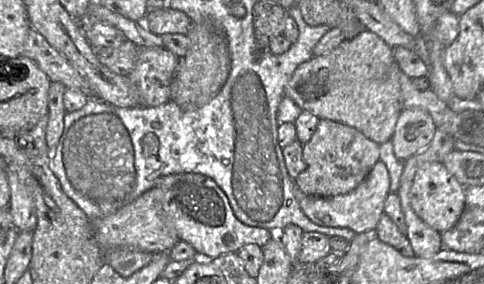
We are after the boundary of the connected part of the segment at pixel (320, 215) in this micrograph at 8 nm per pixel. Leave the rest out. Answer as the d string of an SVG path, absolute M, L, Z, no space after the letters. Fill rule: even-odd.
M380 160L354 190L343 195L334 197L307 195L295 185L296 198L303 212L312 222L326 227L349 228L357 234L376 228L384 212L384 203L389 192L389 172L385 163Z

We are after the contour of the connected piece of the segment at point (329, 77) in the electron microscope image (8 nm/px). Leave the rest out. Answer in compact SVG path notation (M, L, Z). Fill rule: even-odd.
M364 29L355 37L342 42L331 52L320 56L313 56L311 59L300 64L294 71L287 84L285 85L284 97L291 98L302 109L302 111L310 112L311 114L317 116L319 119L328 119L344 123L348 126L351 126L359 130L367 138L375 141L376 143L382 144L391 141L398 117L400 115L401 110L403 109L401 106L401 73L402 71L400 70L397 62L394 59L393 48L389 46L383 39L381 39L375 33Z

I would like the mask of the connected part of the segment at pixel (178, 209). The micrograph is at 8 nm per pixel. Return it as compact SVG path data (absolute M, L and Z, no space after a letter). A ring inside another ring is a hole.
M197 173L171 174L162 178L155 187L162 192L163 212L175 228L179 239L190 244L201 258L214 259L222 254L235 253L247 244L263 247L273 238L268 229L251 227L240 222L235 217L226 194L207 176Z

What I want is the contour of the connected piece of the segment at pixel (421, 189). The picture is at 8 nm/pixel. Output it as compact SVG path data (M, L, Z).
M428 162L416 171L409 192L414 212L432 229L443 233L461 217L465 206L465 187L447 170L442 162Z

